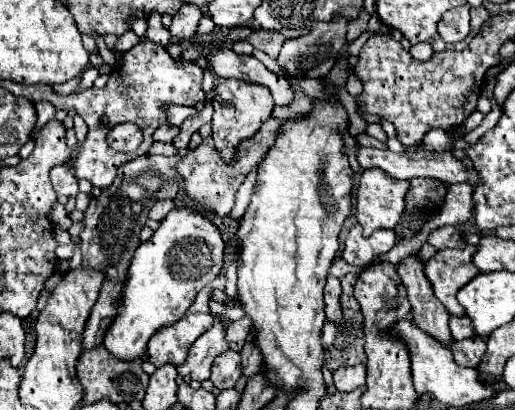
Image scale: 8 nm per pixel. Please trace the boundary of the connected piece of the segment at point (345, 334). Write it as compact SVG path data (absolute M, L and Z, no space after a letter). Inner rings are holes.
M344 275L342 277L342 321L340 325L326 323L322 331L322 343L324 349L328 349L328 361L326 367L330 371L336 371L342 365L366 365L366 353L364 353L364 317L360 313L360 305L354 299L354 283L356 275Z

